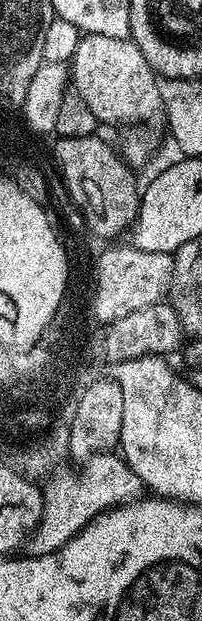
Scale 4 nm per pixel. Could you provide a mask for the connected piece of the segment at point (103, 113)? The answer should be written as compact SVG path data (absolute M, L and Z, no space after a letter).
M84 35L70 60L70 83L101 124L144 125L162 111L158 76L131 38Z

